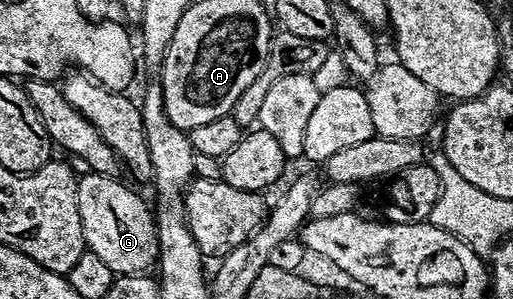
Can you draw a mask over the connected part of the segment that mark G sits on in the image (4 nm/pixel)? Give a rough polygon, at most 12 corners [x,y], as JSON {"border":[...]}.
{"border":[[108,173],[79,176],[86,247],[116,275],[159,258],[145,199]]}

